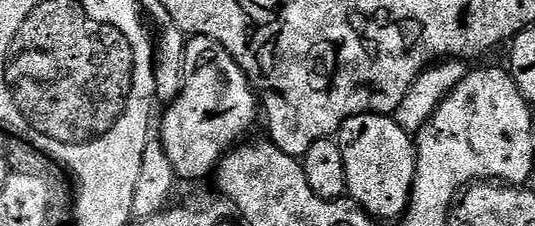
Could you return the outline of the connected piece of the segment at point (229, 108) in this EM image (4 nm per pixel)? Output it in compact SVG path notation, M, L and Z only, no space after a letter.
M192 36L185 47L185 63L183 64L183 86L175 101L166 106L163 113L163 126L158 126L157 137L162 142L165 155L172 163L173 171L180 182L199 181L216 172L217 166L228 153L232 152L244 140L243 137L255 125L255 116L260 116L261 105L257 100L256 90L241 67L217 43L208 37Z

